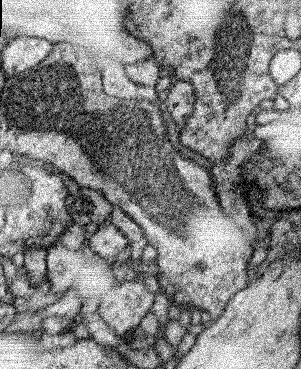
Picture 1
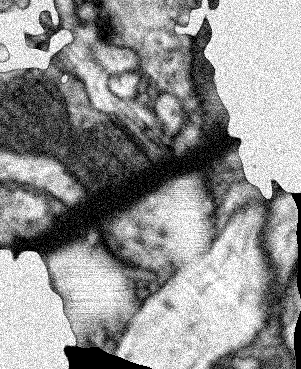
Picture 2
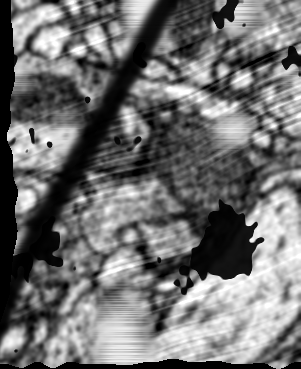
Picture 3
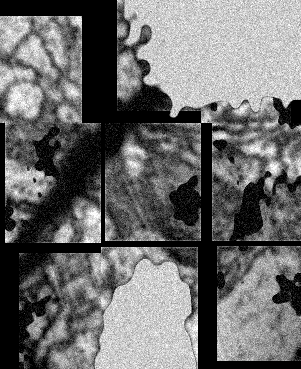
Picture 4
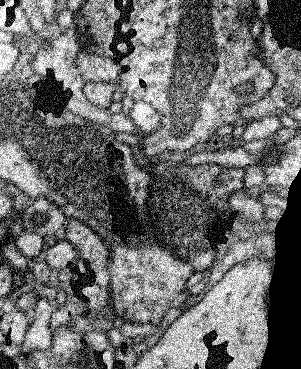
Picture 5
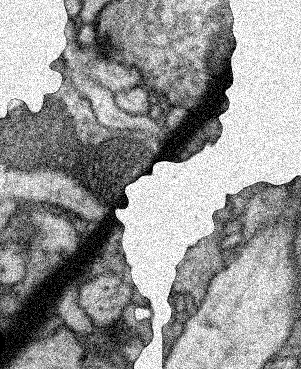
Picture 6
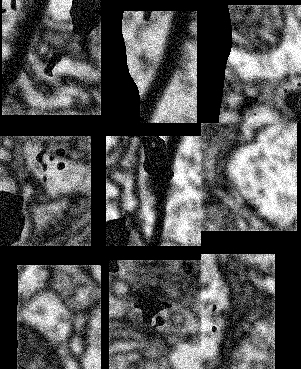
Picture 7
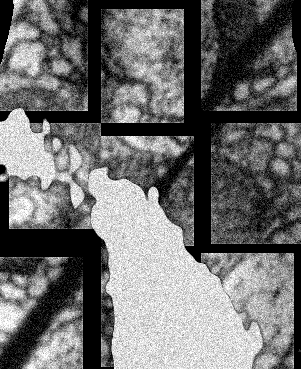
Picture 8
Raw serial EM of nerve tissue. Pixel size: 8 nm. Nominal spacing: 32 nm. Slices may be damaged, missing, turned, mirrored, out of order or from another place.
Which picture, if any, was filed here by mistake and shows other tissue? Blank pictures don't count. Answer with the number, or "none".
7

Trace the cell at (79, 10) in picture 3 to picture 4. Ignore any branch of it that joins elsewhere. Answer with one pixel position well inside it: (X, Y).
(32, 51)

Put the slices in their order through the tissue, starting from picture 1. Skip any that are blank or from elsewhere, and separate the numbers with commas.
1, 6, 2, 5, 4, 8, 3

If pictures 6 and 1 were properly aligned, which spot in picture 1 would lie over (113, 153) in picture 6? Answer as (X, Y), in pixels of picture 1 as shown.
(115, 122)

